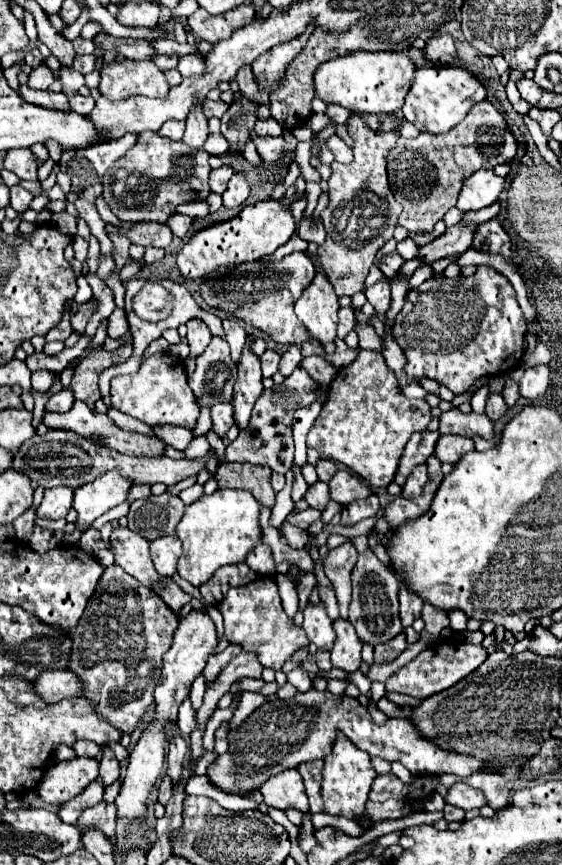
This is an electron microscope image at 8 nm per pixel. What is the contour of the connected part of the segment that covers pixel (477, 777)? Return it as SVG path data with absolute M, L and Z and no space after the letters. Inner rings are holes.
M478 770L468 778L468 784L472 788L478 788L484 792L486 802L494 810L502 810L510 802L512 782L506 780L498 770Z

